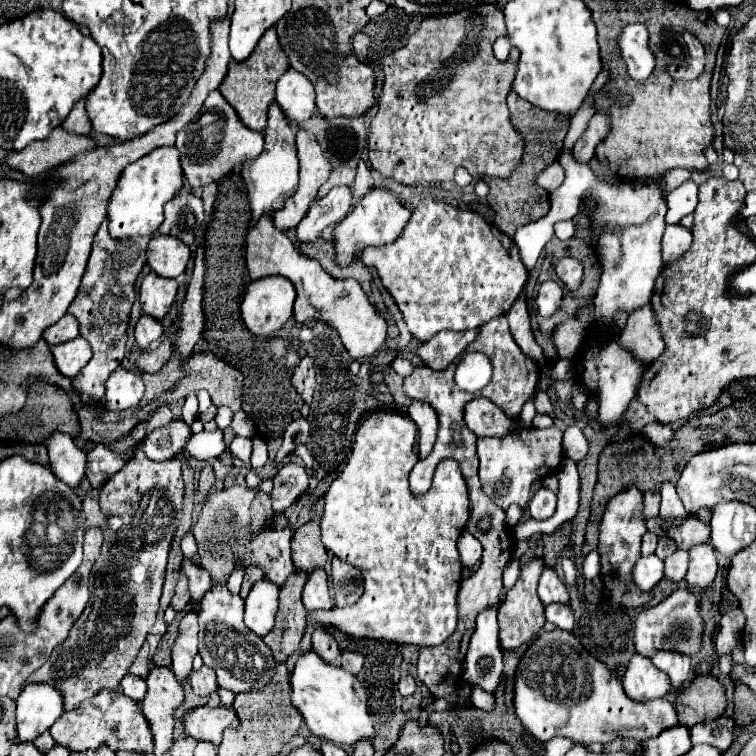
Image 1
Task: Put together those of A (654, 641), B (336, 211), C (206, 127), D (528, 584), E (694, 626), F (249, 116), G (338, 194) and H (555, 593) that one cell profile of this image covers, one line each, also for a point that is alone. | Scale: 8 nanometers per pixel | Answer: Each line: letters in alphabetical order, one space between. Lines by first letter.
A E
B G
C
D
F
H

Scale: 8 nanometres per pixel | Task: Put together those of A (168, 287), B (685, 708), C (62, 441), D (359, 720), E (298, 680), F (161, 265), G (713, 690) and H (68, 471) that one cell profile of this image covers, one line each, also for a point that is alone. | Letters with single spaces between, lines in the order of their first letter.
A
B G
C H
D E
F

